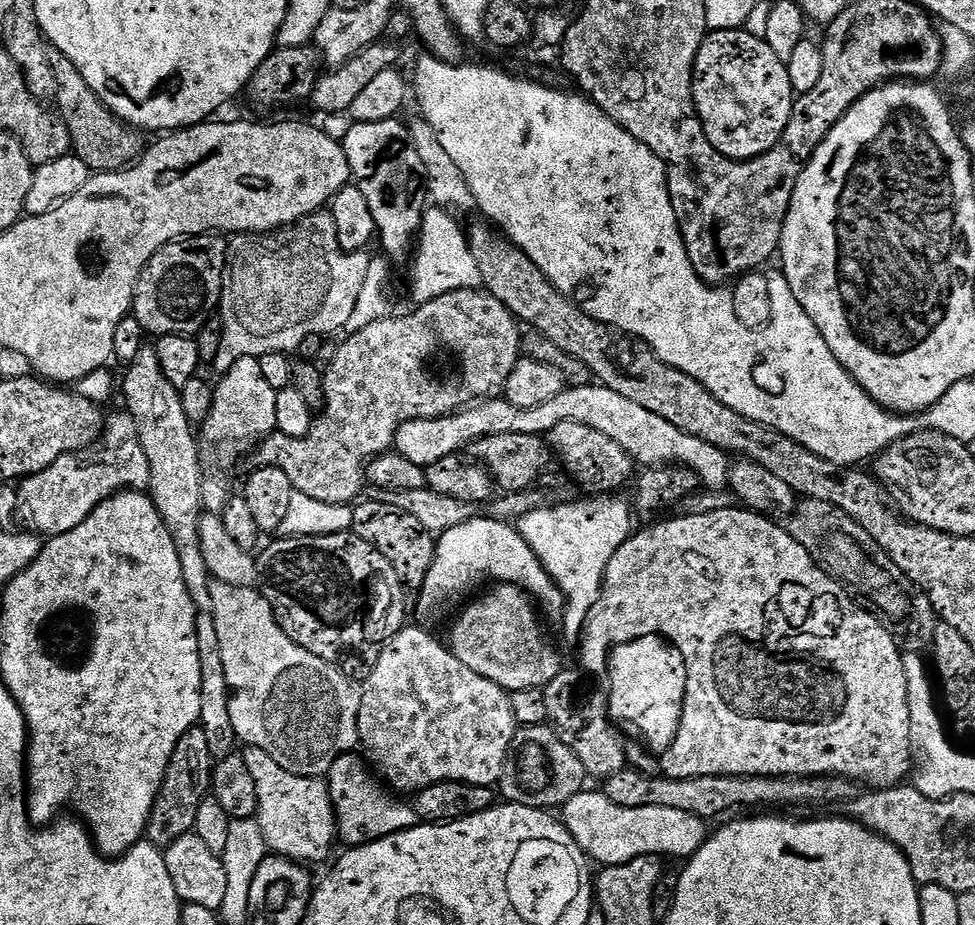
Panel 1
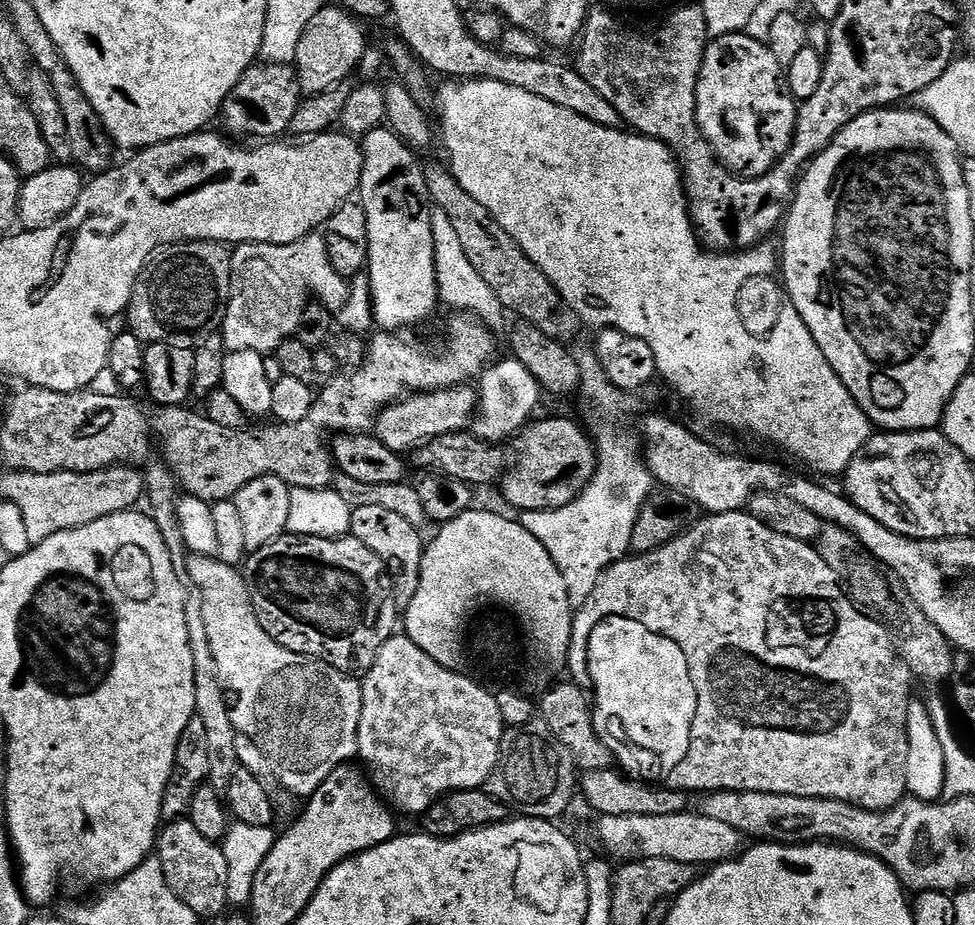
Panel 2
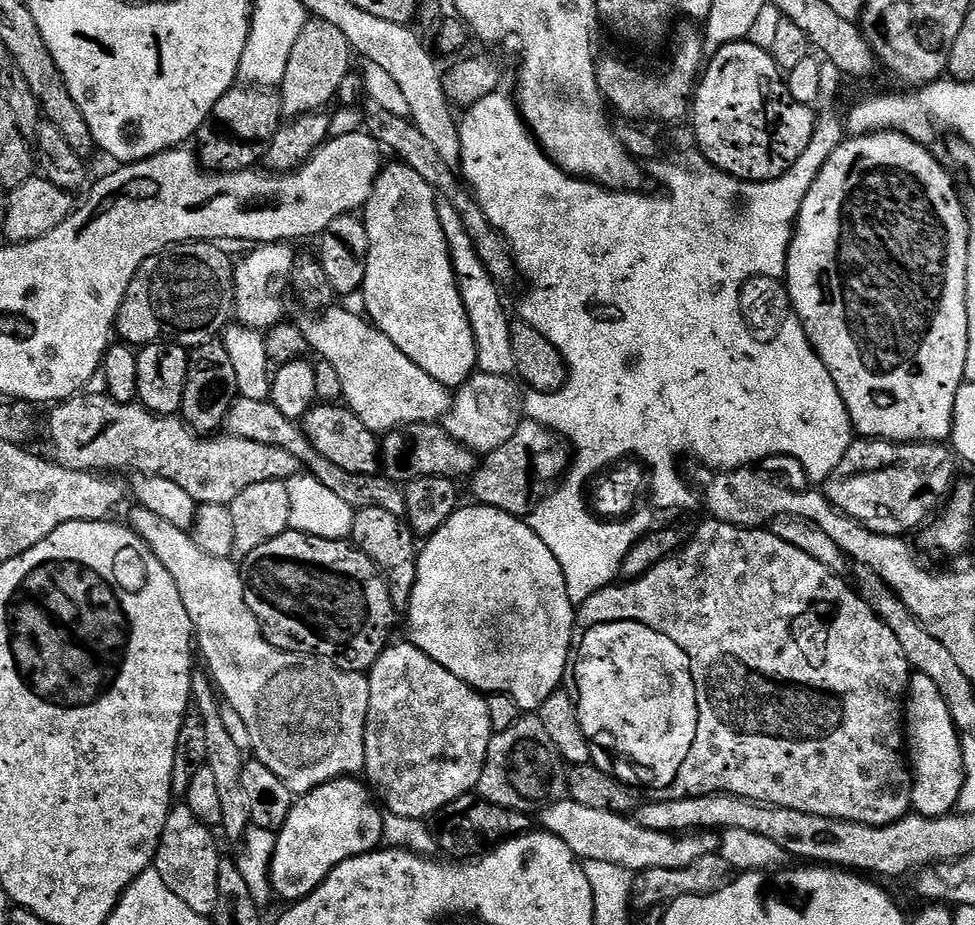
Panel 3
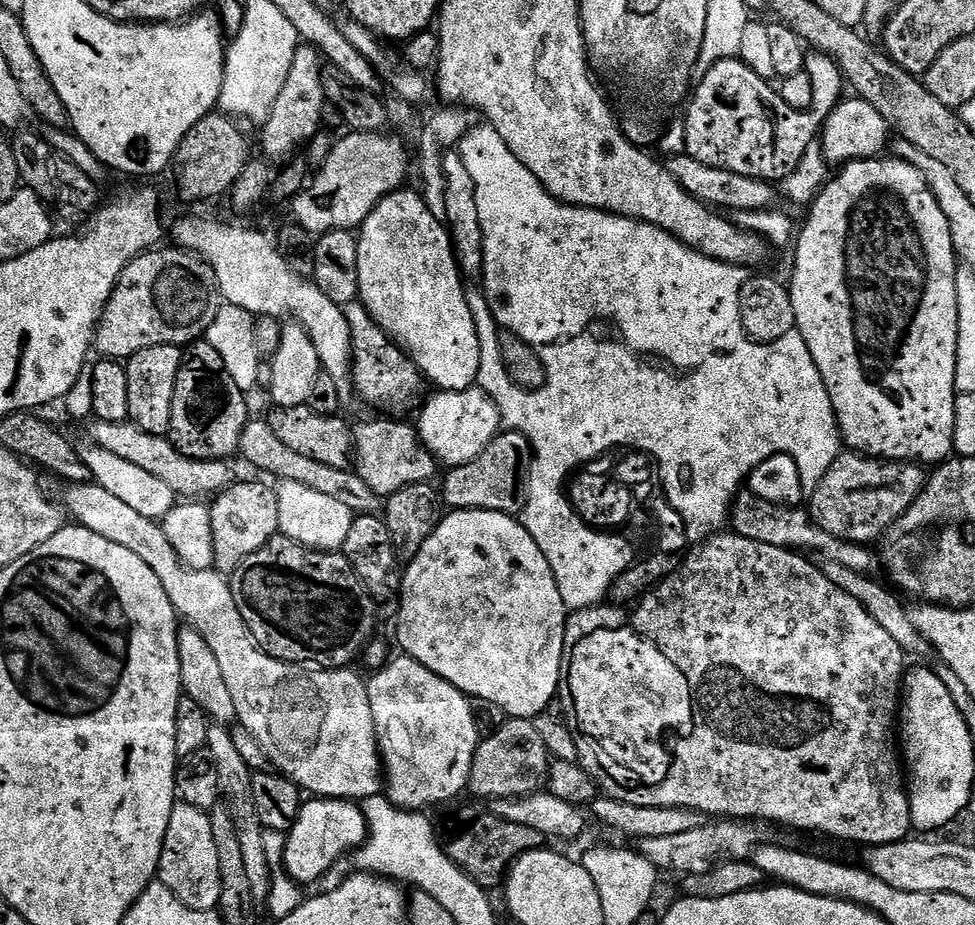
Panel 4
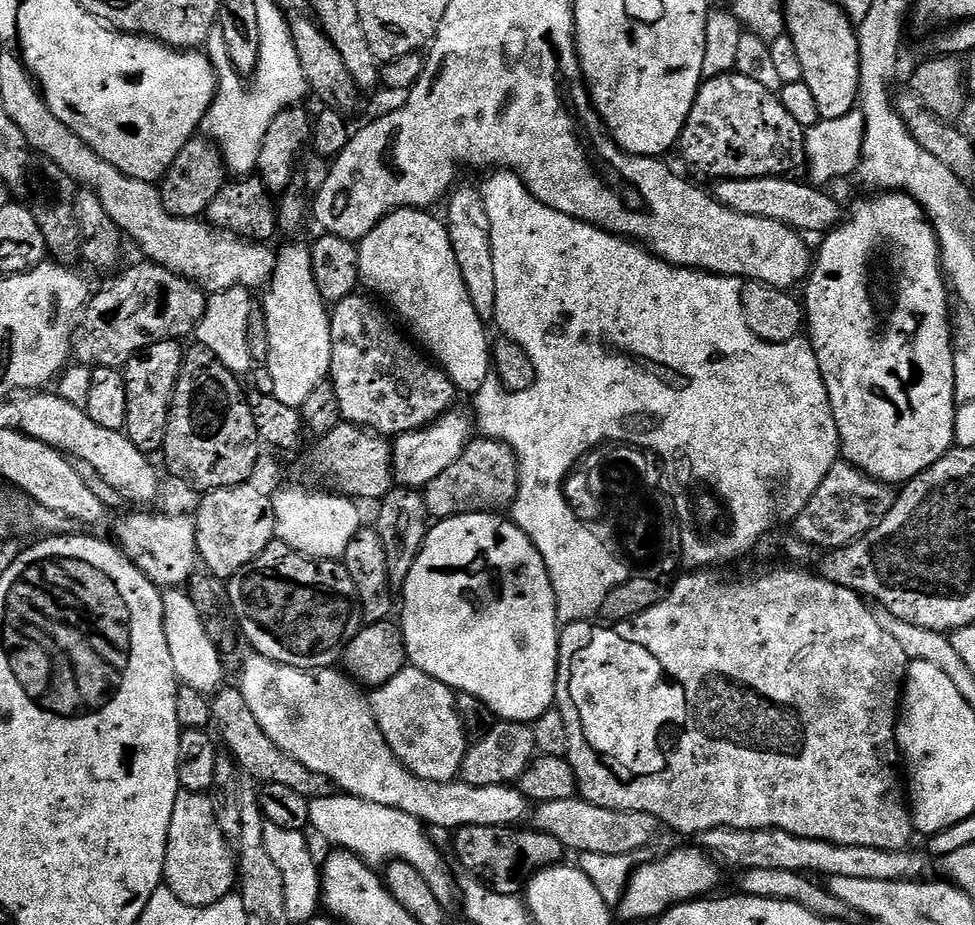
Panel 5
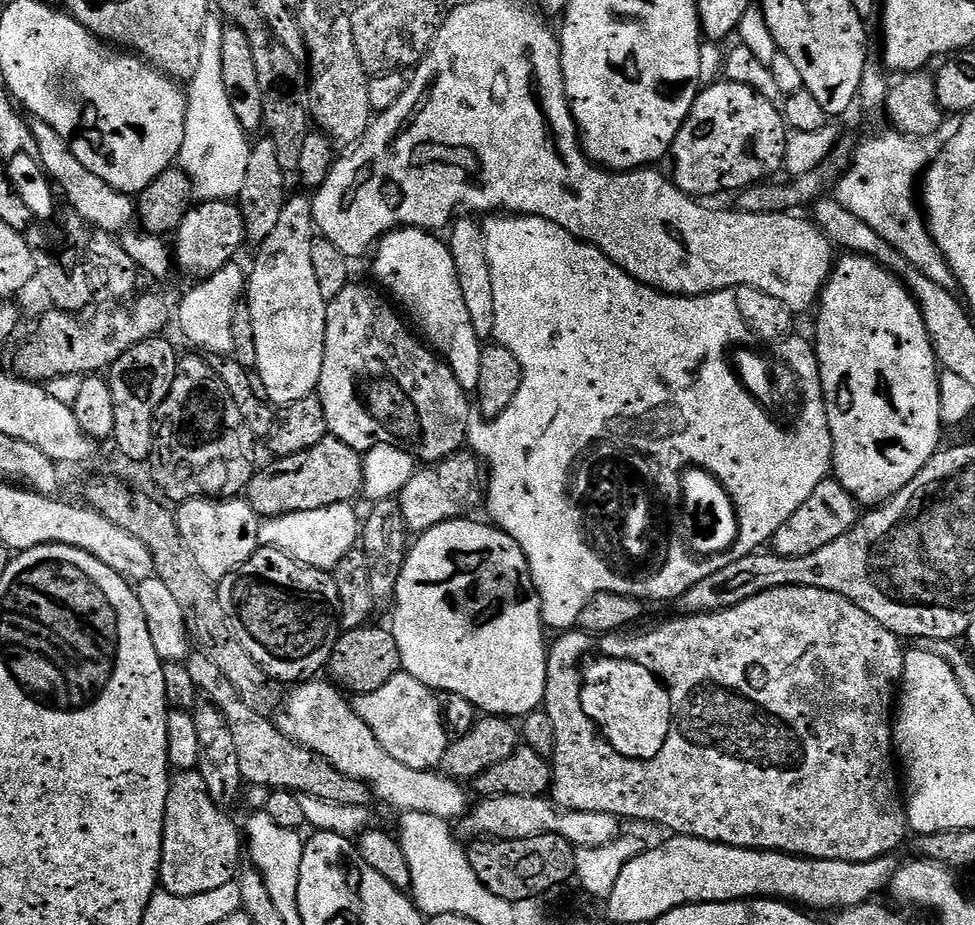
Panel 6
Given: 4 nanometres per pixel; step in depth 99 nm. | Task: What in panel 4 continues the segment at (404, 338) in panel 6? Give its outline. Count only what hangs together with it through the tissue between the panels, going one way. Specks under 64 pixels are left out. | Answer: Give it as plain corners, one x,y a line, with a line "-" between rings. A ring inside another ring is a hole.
345,304
343,310
352,335
352,379
358,392
376,404
389,404
392,408
404,408
414,403
420,387
426,384
419,366
377,326
375,318
364,309
363,304

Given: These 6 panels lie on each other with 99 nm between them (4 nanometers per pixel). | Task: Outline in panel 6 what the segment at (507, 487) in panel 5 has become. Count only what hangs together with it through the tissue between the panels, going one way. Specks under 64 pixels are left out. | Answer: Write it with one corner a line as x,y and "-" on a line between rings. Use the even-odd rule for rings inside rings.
461,450
452,456
447,456
445,460
439,460
437,464
430,464
421,467
406,482
406,486
399,494
400,509
404,519
404,527
409,533
423,534
429,532
434,526
445,524
451,520
458,520
467,517
476,507
481,507
482,501
486,496
486,472
482,467
481,461
477,459
471,451

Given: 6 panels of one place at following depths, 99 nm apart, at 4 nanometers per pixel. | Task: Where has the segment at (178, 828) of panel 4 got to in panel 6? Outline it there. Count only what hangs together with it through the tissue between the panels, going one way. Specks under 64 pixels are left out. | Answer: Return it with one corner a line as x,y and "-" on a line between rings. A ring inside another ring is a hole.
180,770
171,777
160,855
159,887
163,891
175,896
197,896
218,890
218,886
226,886
237,879
241,867
242,832
226,813
211,800
206,782
198,771

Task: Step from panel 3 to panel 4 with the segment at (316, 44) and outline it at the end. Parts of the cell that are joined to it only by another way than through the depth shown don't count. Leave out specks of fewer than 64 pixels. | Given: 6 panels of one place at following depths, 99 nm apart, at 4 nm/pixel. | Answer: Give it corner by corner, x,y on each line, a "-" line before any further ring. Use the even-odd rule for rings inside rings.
304,42
296,49
294,62
290,62
290,74
286,74
286,86
279,91
277,101
263,121
263,155
273,162
284,162
295,157
303,144
308,144
316,136
320,123
324,120
326,97
324,95
325,65
322,56
311,44

